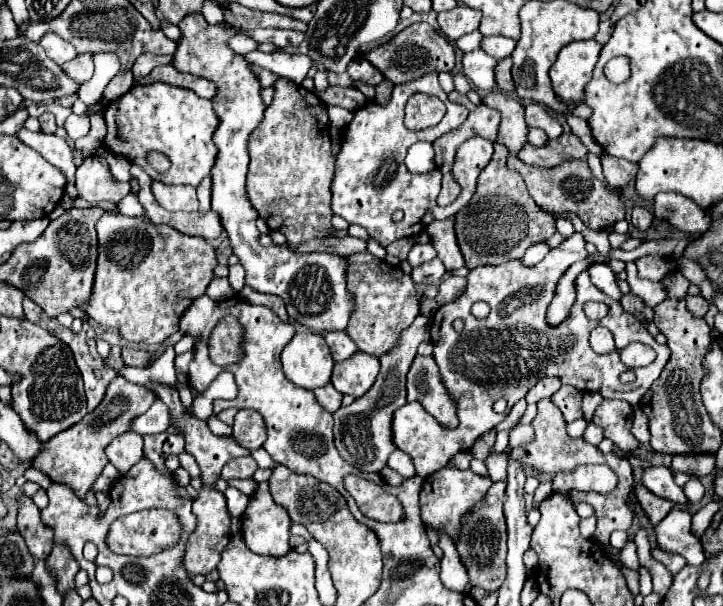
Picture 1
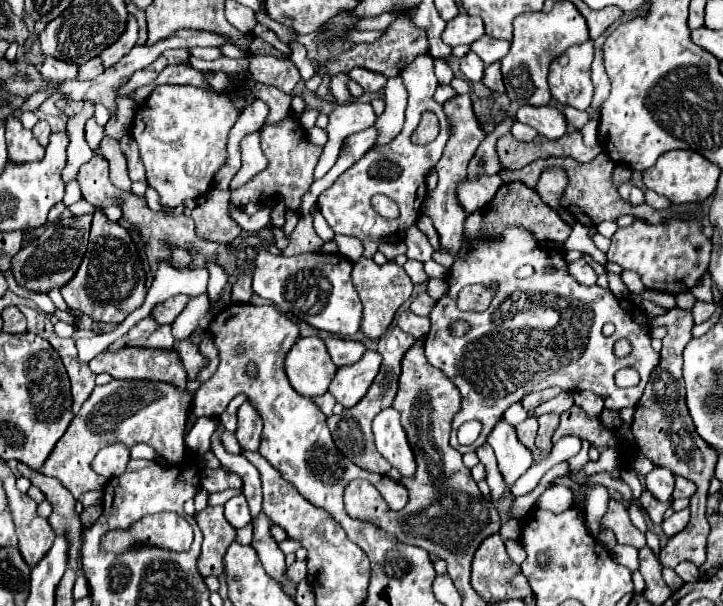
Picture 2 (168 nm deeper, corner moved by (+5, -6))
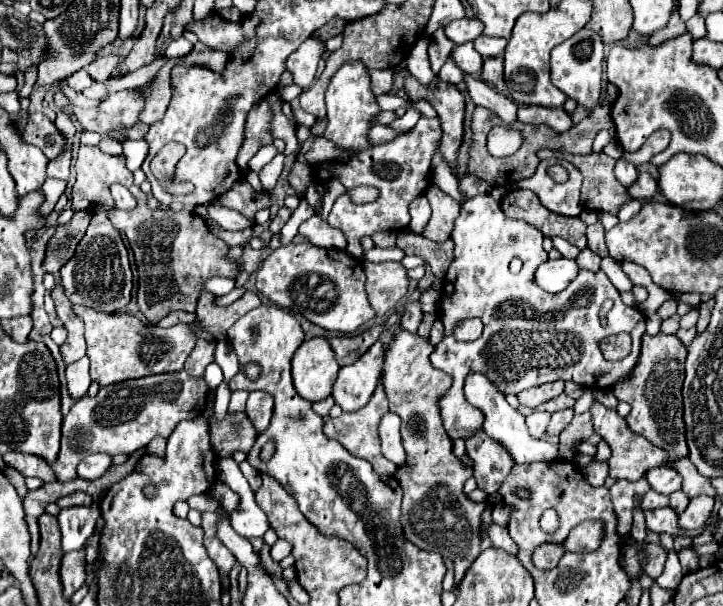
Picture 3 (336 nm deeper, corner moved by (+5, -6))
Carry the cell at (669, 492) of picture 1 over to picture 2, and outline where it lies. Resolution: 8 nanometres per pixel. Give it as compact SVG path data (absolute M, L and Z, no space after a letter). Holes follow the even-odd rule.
M655 468L645 476L645 486L651 494L655 494L655 498L659 498L661 502L669 502L673 492L673 474L669 470Z

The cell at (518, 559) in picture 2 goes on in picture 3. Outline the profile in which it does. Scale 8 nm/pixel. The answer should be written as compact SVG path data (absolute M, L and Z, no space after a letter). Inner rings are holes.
M489 524L487 526L487 534L489 534L489 538L491 538L491 544L495 546L495 548L503 548L505 552L509 552L509 554L517 554L517 546L515 546L515 542L511 540L511 536L507 534L507 528L503 528L503 526L499 526L499 524Z

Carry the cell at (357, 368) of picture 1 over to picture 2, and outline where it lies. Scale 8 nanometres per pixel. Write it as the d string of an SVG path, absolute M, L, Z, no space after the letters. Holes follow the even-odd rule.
M367 350L359 362L345 368L337 368L329 392L345 408L355 406L367 394L367 388L371 386L373 378L379 372L379 364L381 356L375 350Z

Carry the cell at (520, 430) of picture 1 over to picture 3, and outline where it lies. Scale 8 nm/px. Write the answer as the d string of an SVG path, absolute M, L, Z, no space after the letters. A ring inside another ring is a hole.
M533 412L531 416L527 416L527 428L529 428L533 438L543 438L545 436L549 418L551 418L551 414L547 414L547 412Z

